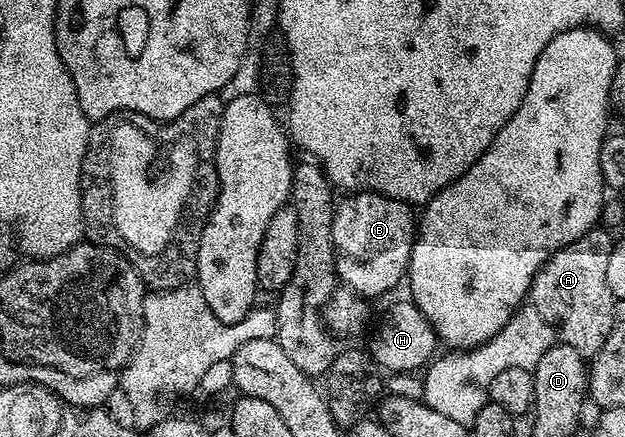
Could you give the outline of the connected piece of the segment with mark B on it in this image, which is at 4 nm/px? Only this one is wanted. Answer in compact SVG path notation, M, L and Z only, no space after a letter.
M357 191L343 198L335 205L332 220L336 278L345 289L373 300L407 277L416 237L416 214L410 211L409 203L374 191Z

